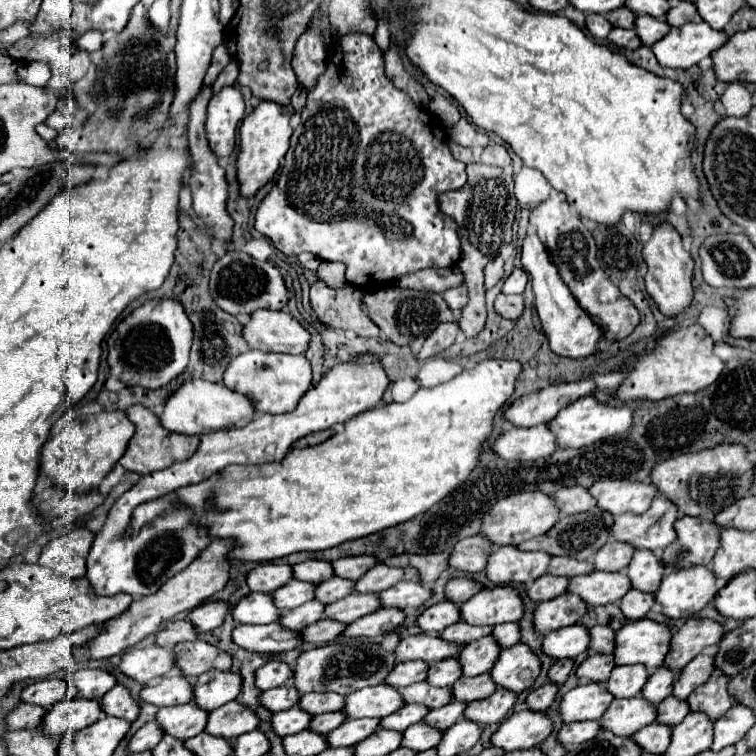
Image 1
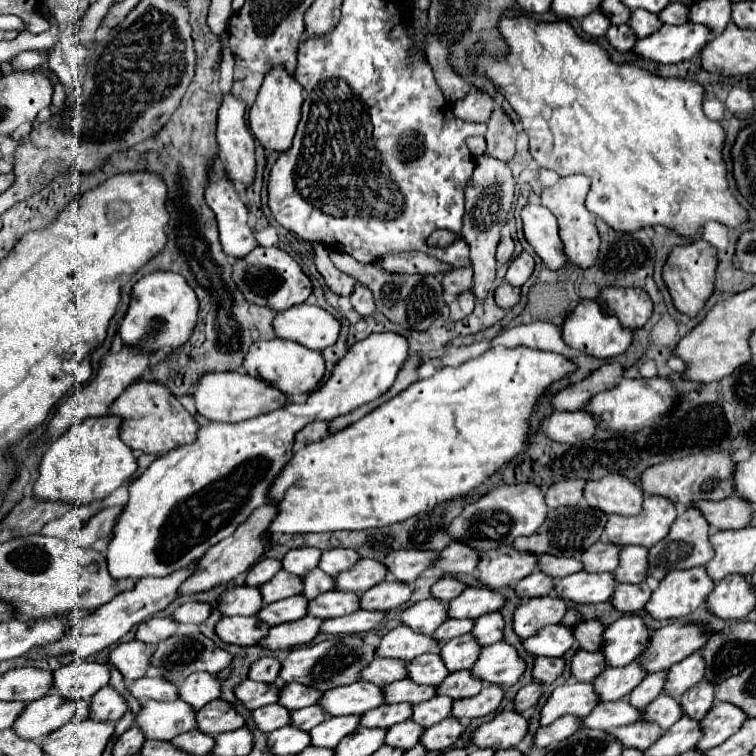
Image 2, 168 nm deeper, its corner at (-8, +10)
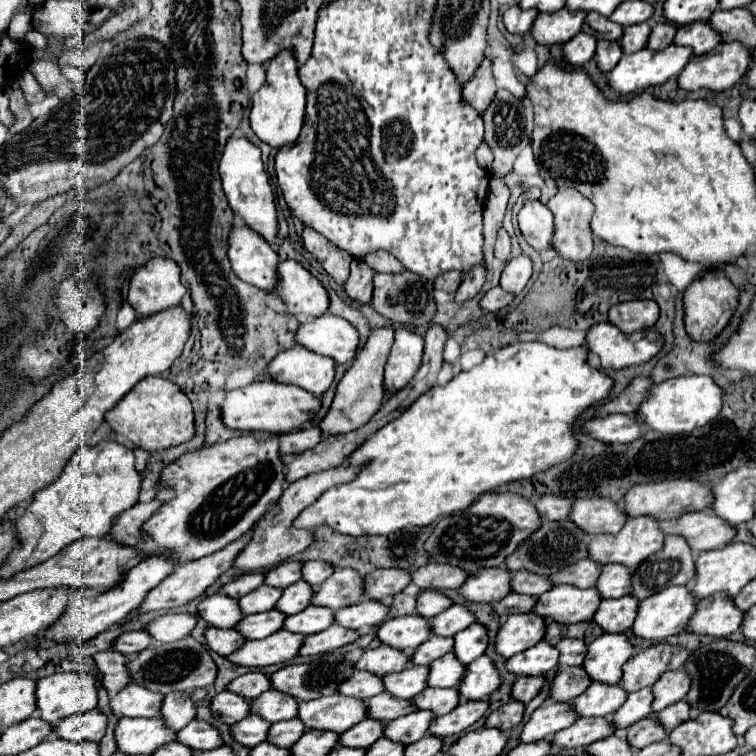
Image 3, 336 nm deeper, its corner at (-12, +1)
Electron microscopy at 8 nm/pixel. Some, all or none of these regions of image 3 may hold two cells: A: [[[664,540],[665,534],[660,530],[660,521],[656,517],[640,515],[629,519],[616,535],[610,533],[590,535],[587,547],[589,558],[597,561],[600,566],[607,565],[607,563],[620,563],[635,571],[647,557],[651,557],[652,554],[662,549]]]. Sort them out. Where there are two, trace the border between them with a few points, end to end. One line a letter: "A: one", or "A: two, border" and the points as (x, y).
A: one

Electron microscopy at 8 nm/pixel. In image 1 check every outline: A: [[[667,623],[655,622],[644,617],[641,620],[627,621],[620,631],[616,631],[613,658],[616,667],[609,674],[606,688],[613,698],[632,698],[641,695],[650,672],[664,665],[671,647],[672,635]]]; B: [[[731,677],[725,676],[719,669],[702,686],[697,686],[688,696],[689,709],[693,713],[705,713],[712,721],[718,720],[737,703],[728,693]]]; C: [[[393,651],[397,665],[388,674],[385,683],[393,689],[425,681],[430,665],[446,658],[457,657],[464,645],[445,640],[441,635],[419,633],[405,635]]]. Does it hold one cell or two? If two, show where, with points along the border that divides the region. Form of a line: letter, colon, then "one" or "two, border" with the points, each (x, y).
A: two, border (617, 665), (642, 664), (650, 671)
B: one
C: two, border (398, 664), (406, 660), (423, 660), (430, 664)

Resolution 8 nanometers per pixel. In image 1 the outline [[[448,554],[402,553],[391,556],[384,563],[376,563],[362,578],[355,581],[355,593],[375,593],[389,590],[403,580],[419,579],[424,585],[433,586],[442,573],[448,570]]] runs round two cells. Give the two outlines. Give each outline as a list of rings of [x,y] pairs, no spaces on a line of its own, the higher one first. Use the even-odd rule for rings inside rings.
[[[451,552],[402,553],[386,558],[384,563],[388,566],[415,567],[419,573],[419,579],[424,582],[424,585],[433,586],[442,573],[449,569],[448,554]]]
[[[376,563],[362,578],[355,581],[355,593],[375,593],[389,590],[395,584],[403,580],[411,580],[419,577],[415,567],[388,566],[385,563]]]

